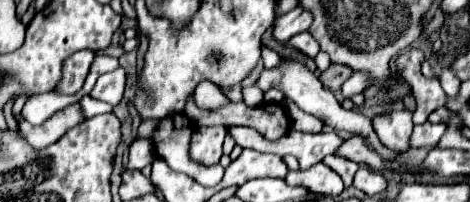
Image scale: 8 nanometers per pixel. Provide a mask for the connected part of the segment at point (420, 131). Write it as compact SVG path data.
M420 123L420 125L414 125L414 131L412 131L412 137L410 137L410 143L412 147L436 147L438 141L442 139L442 135L446 133L446 125L444 123Z

